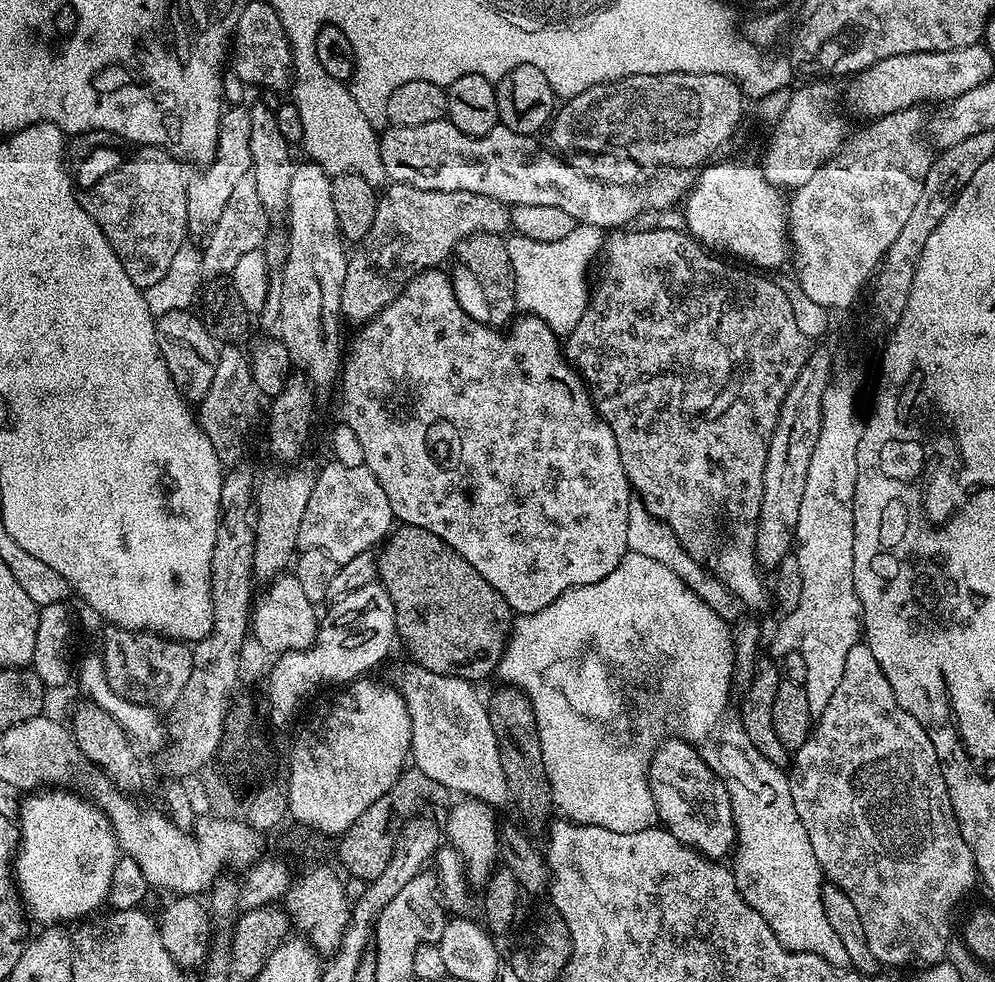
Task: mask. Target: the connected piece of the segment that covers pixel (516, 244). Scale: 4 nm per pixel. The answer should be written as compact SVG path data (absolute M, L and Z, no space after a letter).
M577 224L566 238L558 242L534 242L515 234L507 237L508 253L512 263L512 278L517 305L527 315L537 316L557 334L567 334L589 307L588 267L592 259L601 255L606 236L601 229L589 224Z

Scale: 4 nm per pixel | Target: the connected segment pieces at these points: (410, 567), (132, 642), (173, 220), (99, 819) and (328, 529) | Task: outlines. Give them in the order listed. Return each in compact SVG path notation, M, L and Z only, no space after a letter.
M400 524L383 541L382 547L378 552L376 571L378 573L379 583L384 585L386 594L394 606L396 635L399 643L404 643L405 650L416 659L413 661L419 667L433 671L434 674L457 676L460 679L471 682L479 682L478 680L482 679L483 676L488 676L491 672L493 675L499 669L500 659L504 653L505 646L508 644L508 637L512 635L512 625L514 623L512 607L506 602L506 598L502 598L502 594L498 594L498 590L494 590L494 586L490 586L490 582L486 582L486 578L482 578L482 574L478 574L478 570L474 570L474 566L470 566L470 562L466 562L466 558L462 558L462 554L458 554L449 544L442 542L442 538L438 538L438 534L430 534L430 530L422 530L413 524Z
M105 627L104 669L106 678L122 698L143 708L171 710L175 708L186 682L190 682L192 648L183 640L174 640L154 632L138 632L131 628Z
M144 146L140 156L108 172L89 192L80 192L80 204L106 234L106 242L118 254L122 270L130 274L130 282L142 290L159 282L170 270L174 254L189 239L188 186L185 165L174 160L163 148Z
M40 790L29 796L32 797L18 815L20 846L16 859L16 884L23 907L30 910L31 919L33 916L41 920L44 926L91 917L99 909L96 907L108 899L118 861L116 835L112 833L107 816L91 799L83 800L72 790Z
M329 462L321 472L315 473L310 490L310 502L306 502L306 514L302 514L302 526L298 526L296 546L300 550L322 550L322 554L330 554L330 558L334 558L336 564L343 565L358 554L373 551L393 528L394 517L390 498L386 498L386 490L378 486L378 478L374 478L371 470L364 466L342 466Z

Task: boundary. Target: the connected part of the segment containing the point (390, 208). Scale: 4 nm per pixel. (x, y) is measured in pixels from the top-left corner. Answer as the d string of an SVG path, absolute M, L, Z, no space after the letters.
M395 182L387 185L377 202L377 213L370 234L362 238L351 249L346 266L346 282L342 286L340 315L345 321L360 320L367 322L394 298L400 294L405 284L417 272L426 272L429 268L440 268L448 255L457 251L461 240L473 232L494 232L504 234L510 228L509 205L498 202L489 196L479 196L469 192L443 192L442 190L418 190Z

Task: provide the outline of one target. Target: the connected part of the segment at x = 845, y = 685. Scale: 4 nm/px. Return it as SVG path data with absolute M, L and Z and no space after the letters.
M857 642L850 650L850 654L846 654L846 670L842 670L842 682L838 682L838 690L834 690L834 698L830 698L830 702L826 702L826 710L822 710L822 714L815 721L814 727L808 733L808 741L800 748L795 749L794 759L790 764L790 771L788 772L788 785L790 786L790 798L794 798L794 810L798 810L798 818L802 818L802 826L806 826L806 834L810 838L810 846L814 846L814 858L820 863L820 871L831 883L834 883L846 896L854 902L854 907L858 910L858 915L862 920L862 927L866 932L866 940L870 944L871 953L874 954L881 965L886 964L904 964L907 960L912 960L915 956L924 956L929 952L930 955L936 956L932 958L940 958L944 951L948 948L948 939L952 936L952 911L959 906L964 900L964 895L972 888L972 883L977 883L978 873L976 870L976 863L972 857L970 846L962 838L960 827L956 821L954 810L950 806L950 794L948 787L944 781L944 775L940 769L940 759L934 750L934 742L930 742L928 731L920 725L915 718L906 710L902 710L902 706L898 706L898 698L894 698L894 690L890 686L890 682L886 678L886 674L882 670L882 666L878 666L878 658L874 658L874 654L869 650L867 643Z

